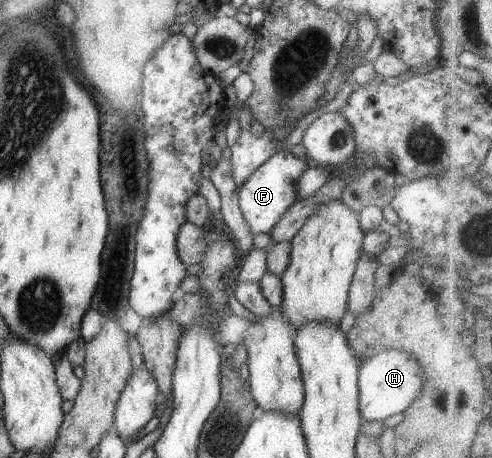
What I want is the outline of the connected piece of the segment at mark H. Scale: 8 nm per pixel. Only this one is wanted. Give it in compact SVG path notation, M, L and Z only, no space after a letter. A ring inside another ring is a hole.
M387 349L368 357L357 370L358 410L364 421L384 420L403 410L417 397L425 380L420 363L402 349Z

